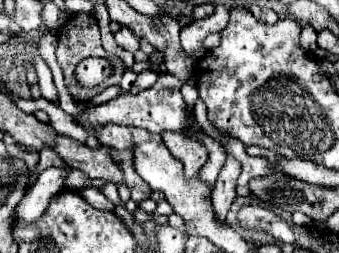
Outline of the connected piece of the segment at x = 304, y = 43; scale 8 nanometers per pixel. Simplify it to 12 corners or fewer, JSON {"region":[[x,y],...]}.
{"region":[[306,25],[300,34],[300,45],[306,53],[318,48],[317,32]]}

